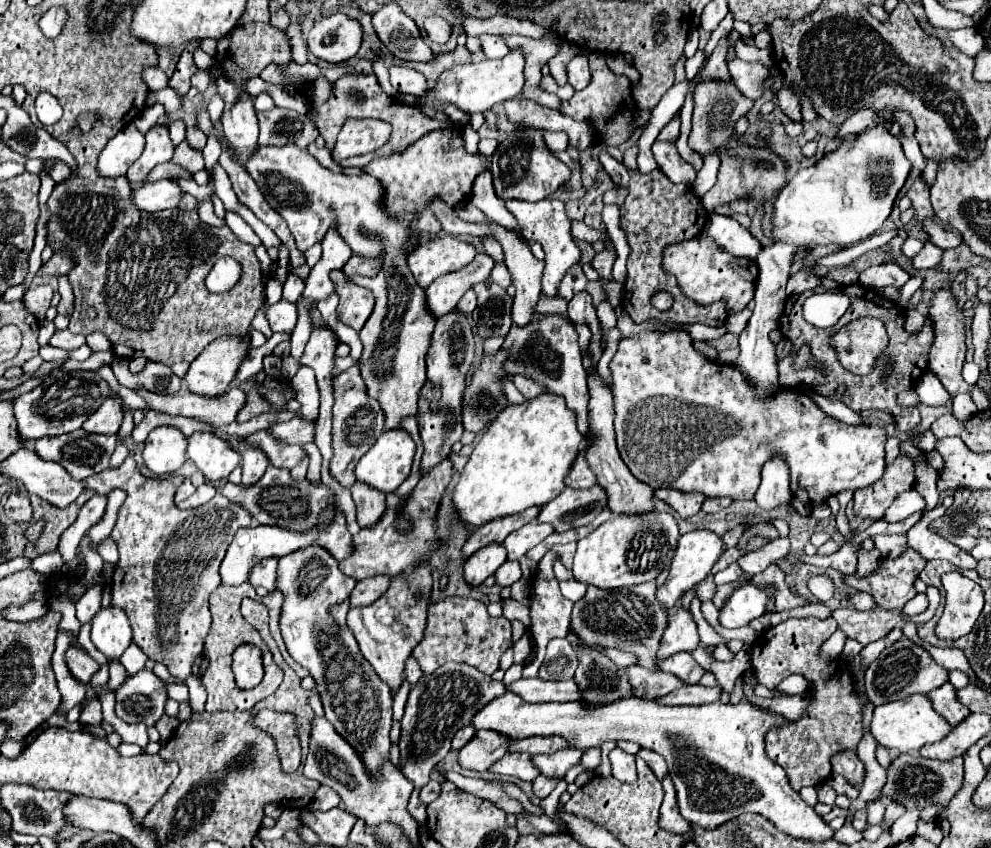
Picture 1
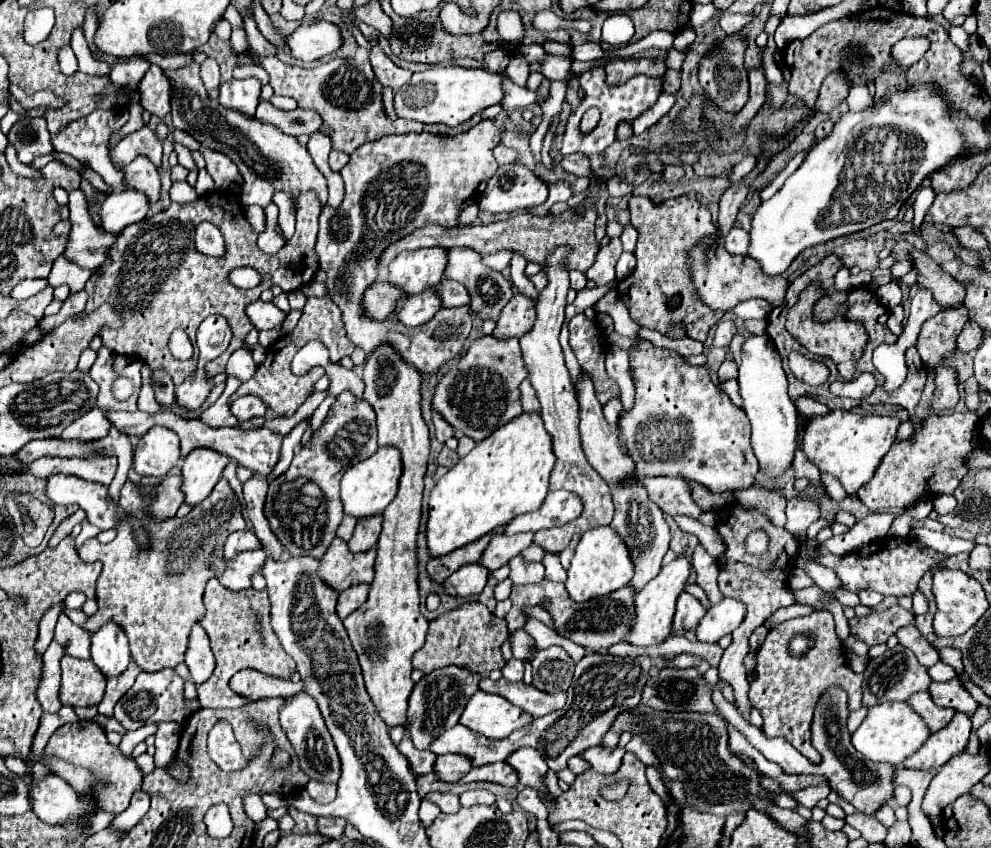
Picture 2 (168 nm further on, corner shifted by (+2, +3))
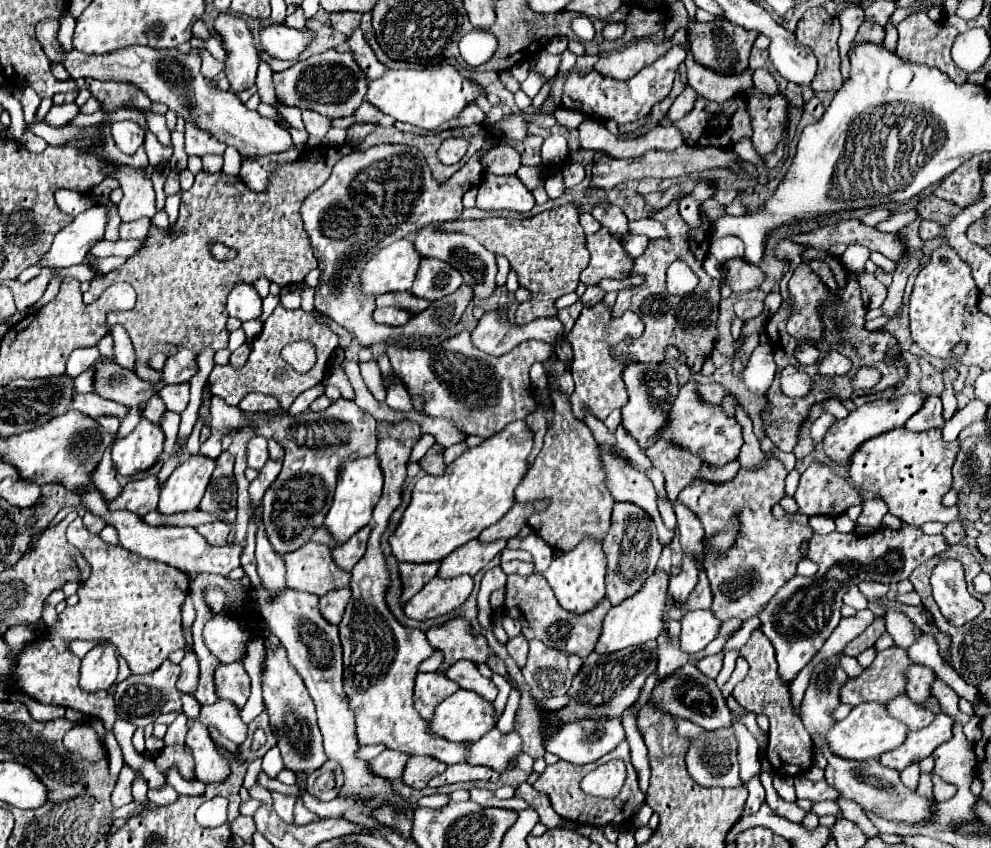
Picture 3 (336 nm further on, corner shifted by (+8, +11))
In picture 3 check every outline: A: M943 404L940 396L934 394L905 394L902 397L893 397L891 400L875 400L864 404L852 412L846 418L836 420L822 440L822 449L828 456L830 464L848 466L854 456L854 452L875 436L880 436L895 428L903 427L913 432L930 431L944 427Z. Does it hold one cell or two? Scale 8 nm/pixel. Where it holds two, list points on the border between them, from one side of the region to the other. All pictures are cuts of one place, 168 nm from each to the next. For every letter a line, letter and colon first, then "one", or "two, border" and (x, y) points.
A: two, border (925, 394), (924, 401), (919, 409), (904, 423), (903, 427)

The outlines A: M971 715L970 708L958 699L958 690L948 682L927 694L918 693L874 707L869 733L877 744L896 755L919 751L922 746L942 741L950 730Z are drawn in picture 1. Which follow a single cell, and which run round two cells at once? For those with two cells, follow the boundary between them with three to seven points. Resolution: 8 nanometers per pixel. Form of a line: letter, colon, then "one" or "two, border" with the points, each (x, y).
A: two, border (927, 693), (933, 708), (952, 727)

